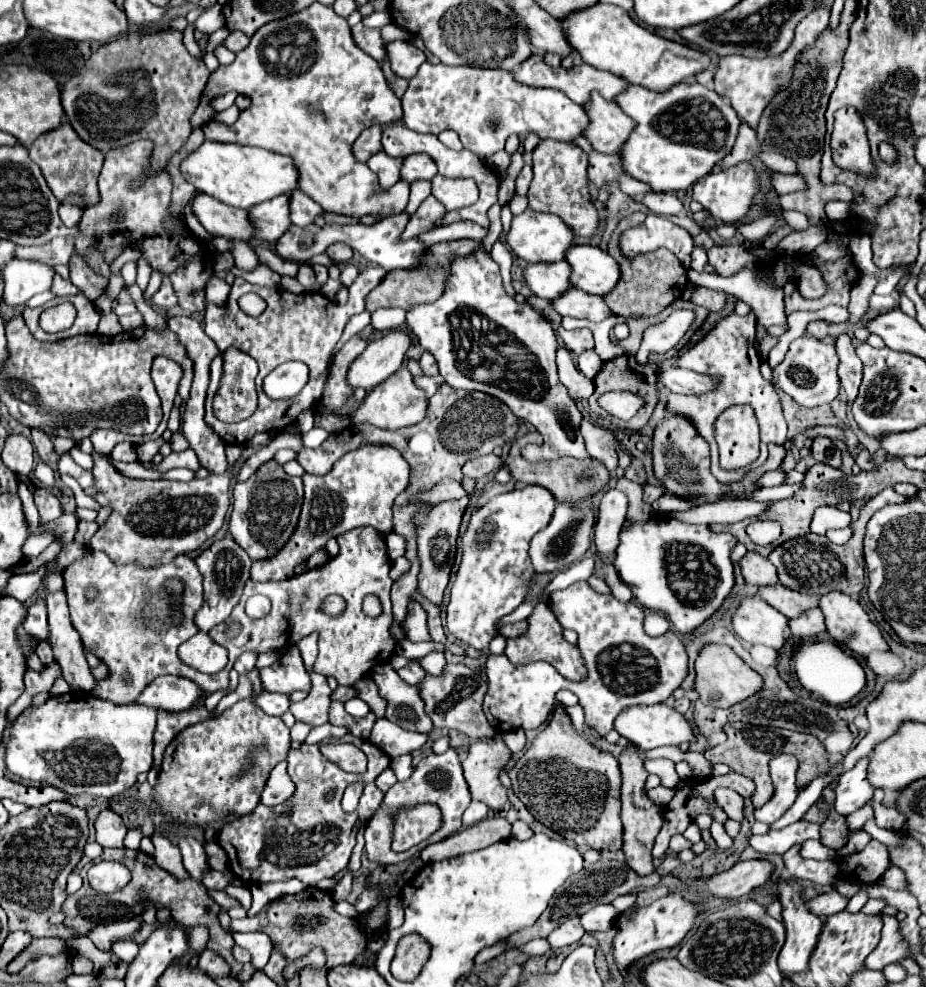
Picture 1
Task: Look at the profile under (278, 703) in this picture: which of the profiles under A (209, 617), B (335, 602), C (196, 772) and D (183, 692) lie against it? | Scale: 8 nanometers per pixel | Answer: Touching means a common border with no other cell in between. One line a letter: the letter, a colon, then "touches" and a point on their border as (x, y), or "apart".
A: apart
B: apart
C: touches (261, 709)
D: apart

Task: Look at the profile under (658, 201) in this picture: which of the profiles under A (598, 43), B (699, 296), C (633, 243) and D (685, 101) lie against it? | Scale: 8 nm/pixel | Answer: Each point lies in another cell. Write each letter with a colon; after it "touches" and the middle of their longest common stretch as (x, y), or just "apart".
A: apart
B: apart
C: touches (659, 214)
D: touches (665, 192)

